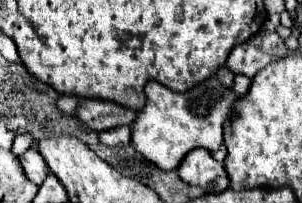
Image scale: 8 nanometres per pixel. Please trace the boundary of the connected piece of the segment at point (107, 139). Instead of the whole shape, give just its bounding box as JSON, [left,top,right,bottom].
[99,126,131,146]

